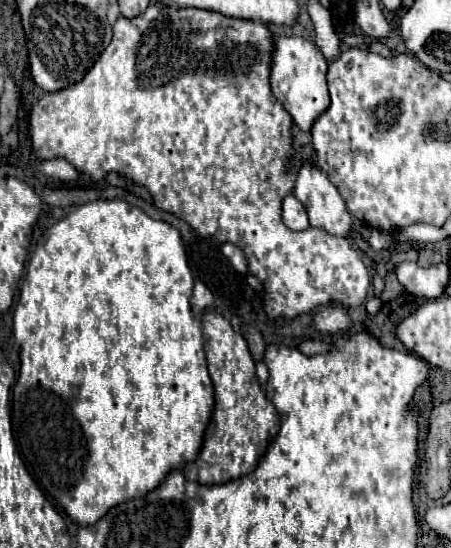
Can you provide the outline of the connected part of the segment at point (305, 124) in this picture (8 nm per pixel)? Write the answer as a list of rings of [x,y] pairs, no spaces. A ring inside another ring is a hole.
[[[273,37],[271,53],[271,91],[275,99],[285,107],[301,131],[309,131],[313,121],[327,109],[329,91],[327,91],[327,61],[321,51],[303,37]]]

